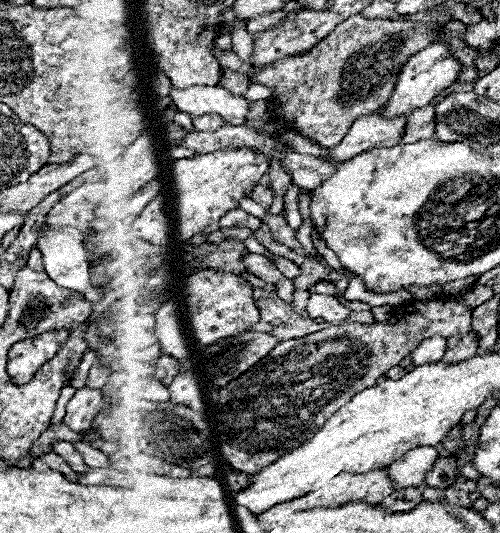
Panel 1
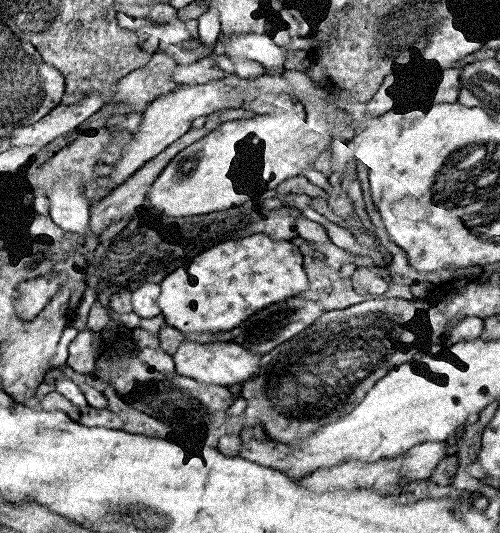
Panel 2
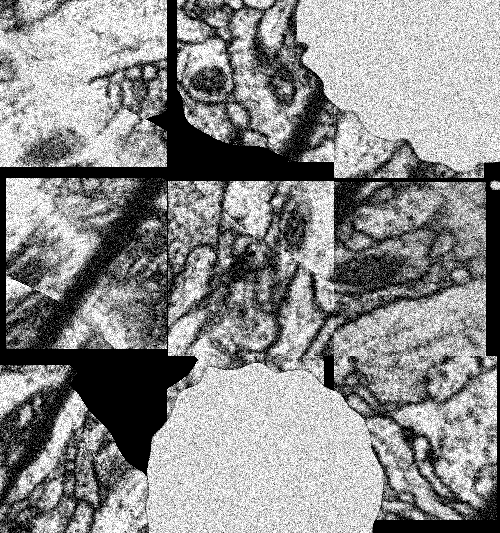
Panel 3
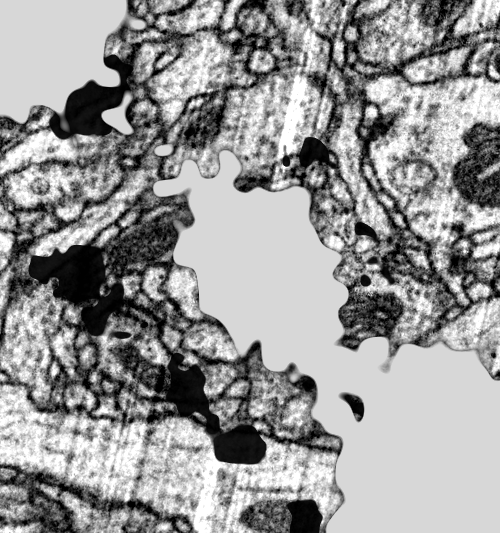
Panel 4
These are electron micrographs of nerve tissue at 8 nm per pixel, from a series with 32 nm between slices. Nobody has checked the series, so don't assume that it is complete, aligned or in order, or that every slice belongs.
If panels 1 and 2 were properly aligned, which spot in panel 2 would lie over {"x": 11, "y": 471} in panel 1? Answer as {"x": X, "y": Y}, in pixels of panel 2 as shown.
{"x": 17, "y": 408}

